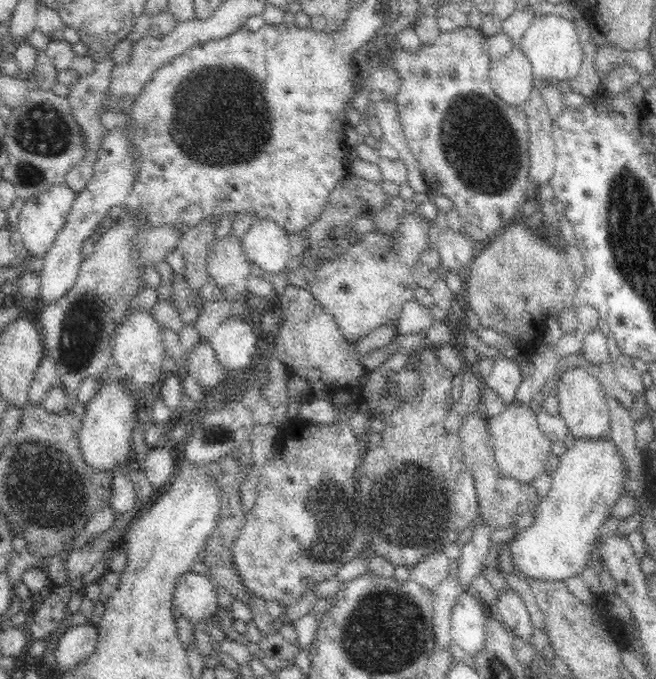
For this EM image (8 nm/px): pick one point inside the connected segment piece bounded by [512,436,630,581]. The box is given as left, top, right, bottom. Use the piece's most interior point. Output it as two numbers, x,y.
592,476

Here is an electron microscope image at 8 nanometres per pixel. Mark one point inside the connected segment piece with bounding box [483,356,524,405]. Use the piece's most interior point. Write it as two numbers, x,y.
507,376

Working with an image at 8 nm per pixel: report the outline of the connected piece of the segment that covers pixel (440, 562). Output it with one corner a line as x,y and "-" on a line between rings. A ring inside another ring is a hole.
443,551
434,552
410,568
409,578
435,591
448,578
451,564

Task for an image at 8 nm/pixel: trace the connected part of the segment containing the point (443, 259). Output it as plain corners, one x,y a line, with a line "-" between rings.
448,229
439,231
437,251
445,275
458,274
462,268
470,266
476,255
472,243
462,233

